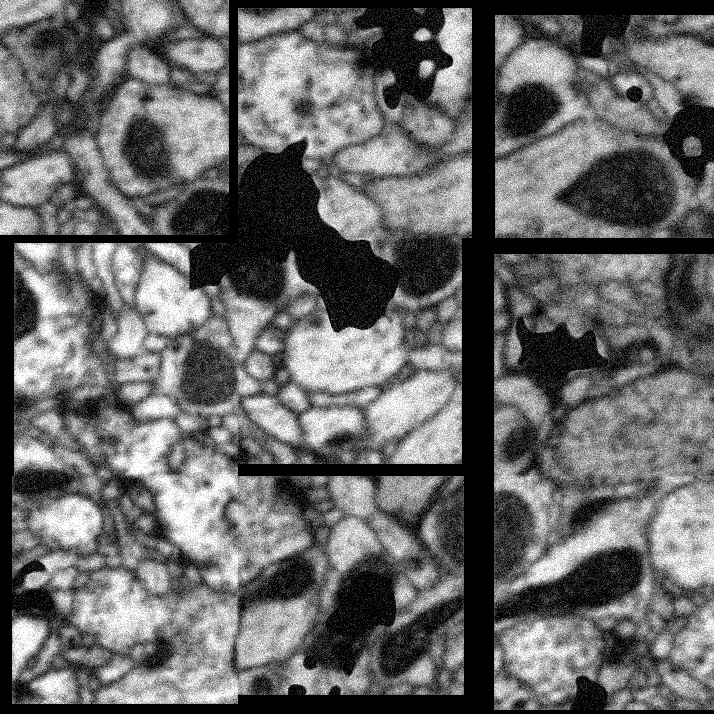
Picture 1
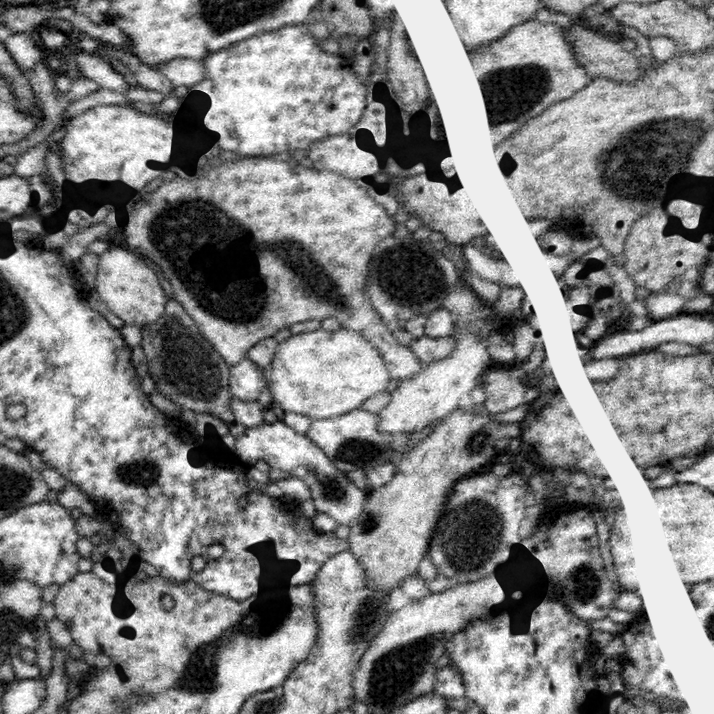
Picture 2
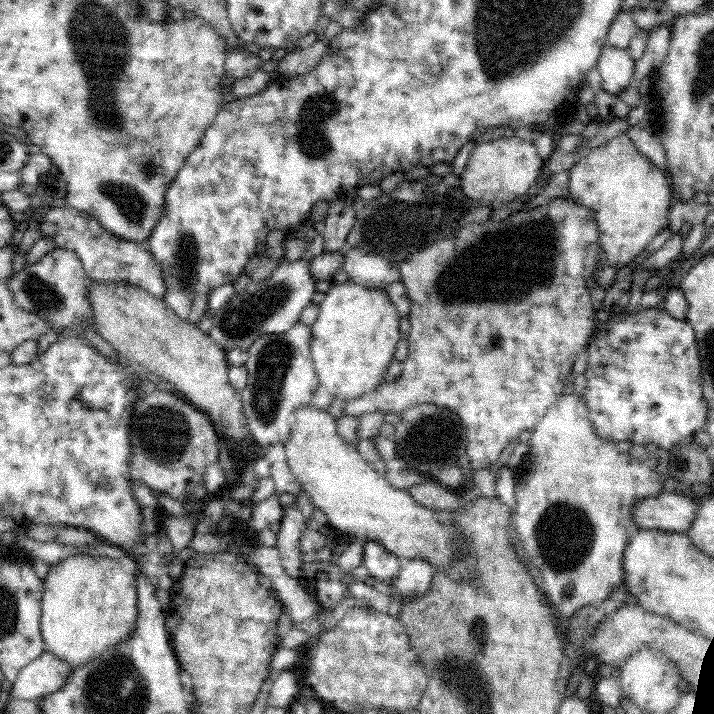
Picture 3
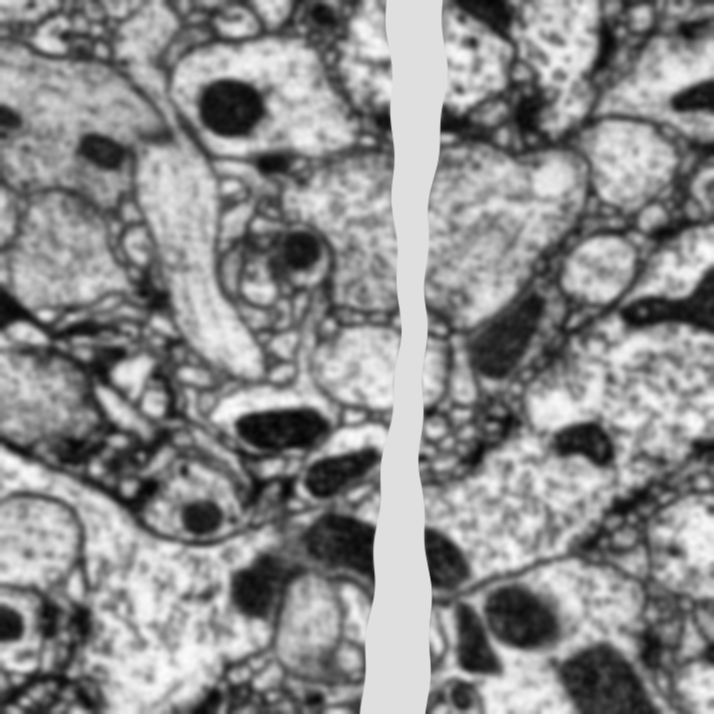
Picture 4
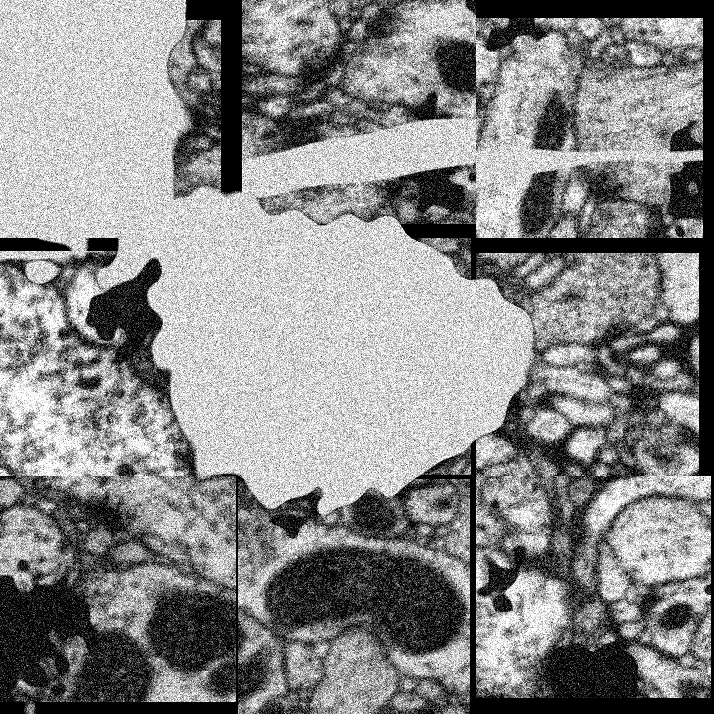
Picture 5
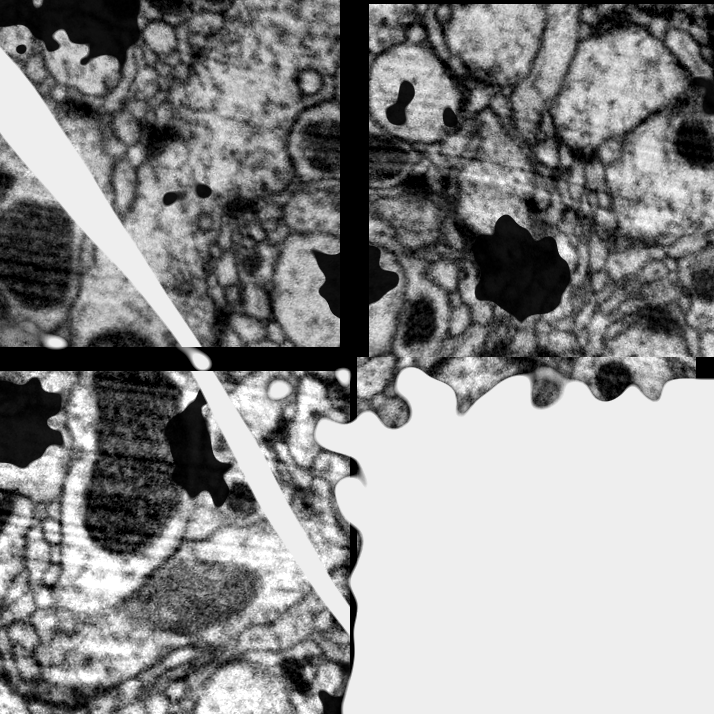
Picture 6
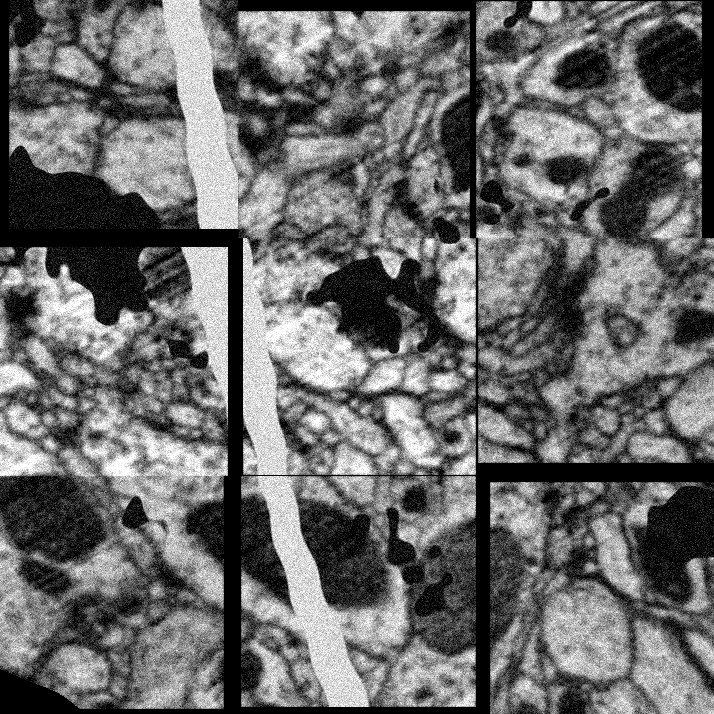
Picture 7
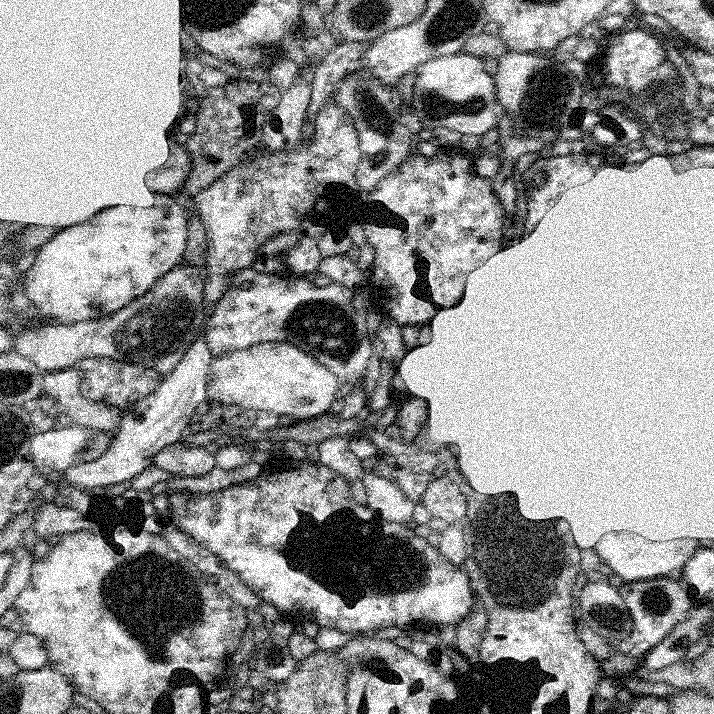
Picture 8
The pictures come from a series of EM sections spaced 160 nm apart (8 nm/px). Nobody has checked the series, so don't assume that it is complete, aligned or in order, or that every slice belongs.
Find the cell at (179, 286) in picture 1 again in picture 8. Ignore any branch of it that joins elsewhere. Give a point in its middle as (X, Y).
(91, 269)

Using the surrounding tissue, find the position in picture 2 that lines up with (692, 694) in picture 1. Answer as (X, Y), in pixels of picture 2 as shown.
(653, 707)

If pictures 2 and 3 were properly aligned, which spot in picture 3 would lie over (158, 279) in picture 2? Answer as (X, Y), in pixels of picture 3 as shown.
(491, 209)

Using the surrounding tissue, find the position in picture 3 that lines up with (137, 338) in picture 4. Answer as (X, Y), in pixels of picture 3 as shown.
(316, 560)

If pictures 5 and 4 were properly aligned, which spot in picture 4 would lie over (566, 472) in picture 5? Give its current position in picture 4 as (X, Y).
(121, 435)

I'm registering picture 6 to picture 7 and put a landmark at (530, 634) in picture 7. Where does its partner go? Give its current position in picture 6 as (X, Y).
(198, 663)

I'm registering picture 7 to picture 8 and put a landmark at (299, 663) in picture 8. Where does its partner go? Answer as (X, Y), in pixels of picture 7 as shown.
(155, 615)

